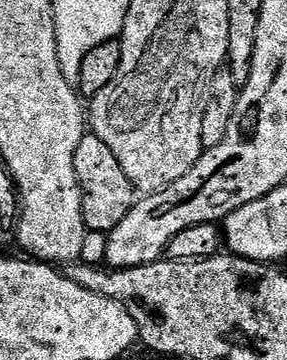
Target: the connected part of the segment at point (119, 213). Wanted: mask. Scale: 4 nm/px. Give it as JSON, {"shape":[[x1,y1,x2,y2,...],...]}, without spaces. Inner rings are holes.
{"shape":[[94,132,84,133,81,144,77,144,75,153,75,171,79,181,79,191,83,194,83,215,88,231,103,230,109,232,125,220,131,207,137,201,137,191,132,186,129,176,125,176,125,168,113,156,113,148,105,144]]}

